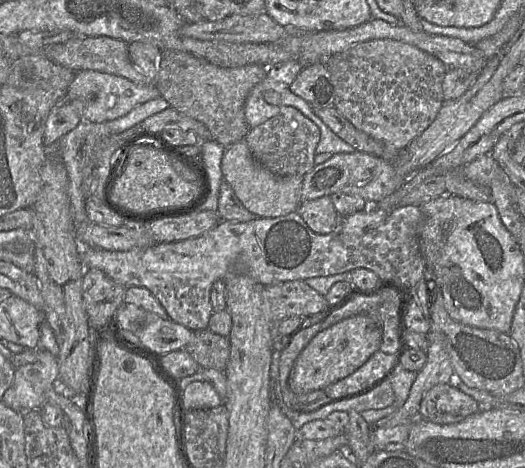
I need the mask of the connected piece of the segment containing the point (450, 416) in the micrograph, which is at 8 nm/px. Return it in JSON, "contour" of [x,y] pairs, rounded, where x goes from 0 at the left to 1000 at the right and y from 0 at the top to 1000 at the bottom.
{"contour":[[[850,818],[823,827],[808,844],[800,893],[832,906],[874,904],[916,876],[912,861],[869,825]]]}

